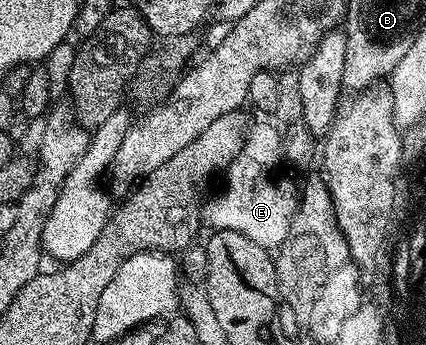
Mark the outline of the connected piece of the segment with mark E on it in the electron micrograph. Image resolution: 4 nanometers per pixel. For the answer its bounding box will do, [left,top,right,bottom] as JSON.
[201,124,299,248]

